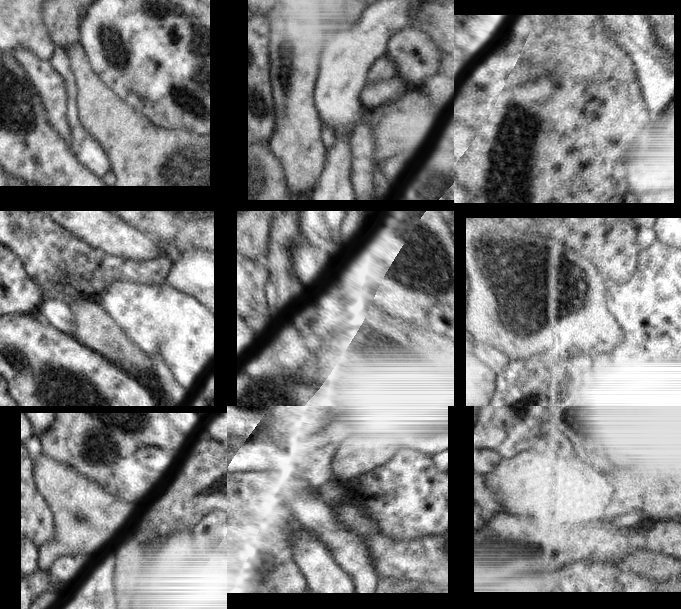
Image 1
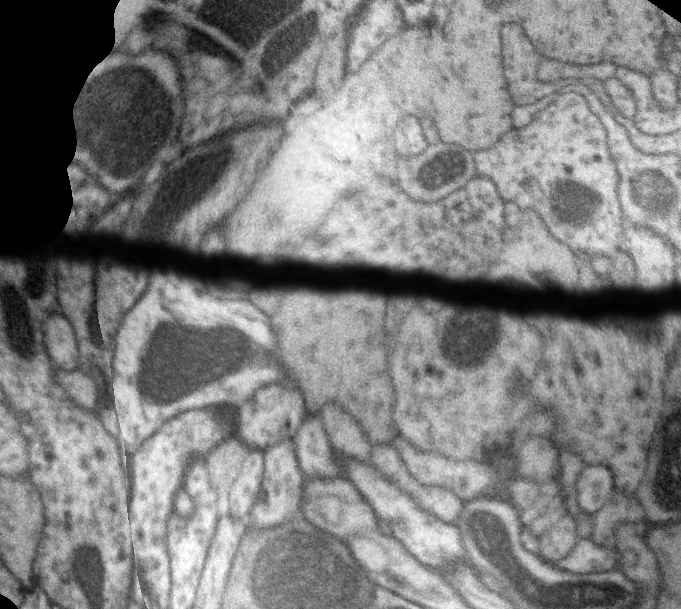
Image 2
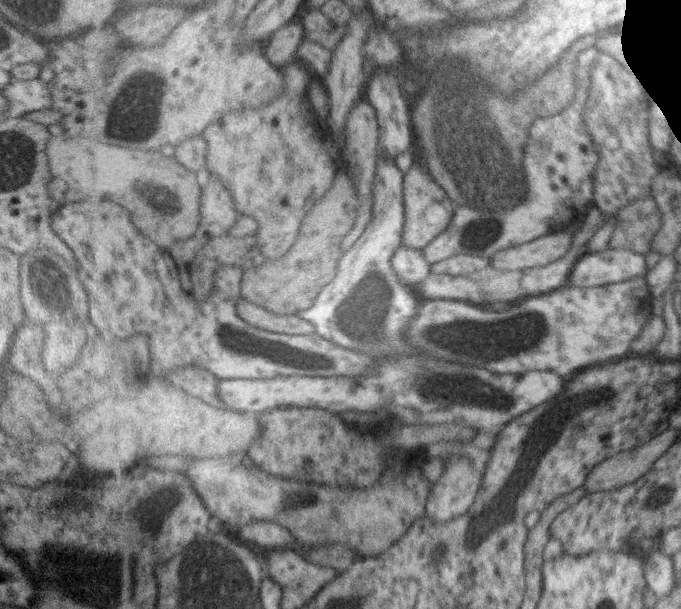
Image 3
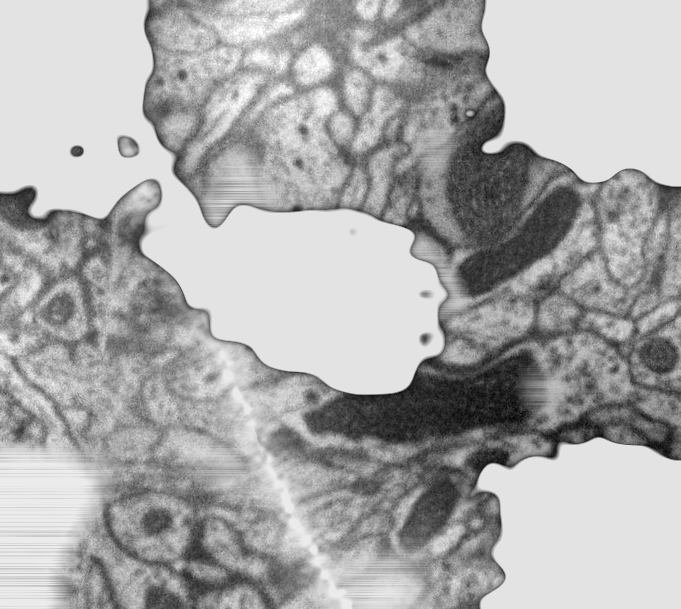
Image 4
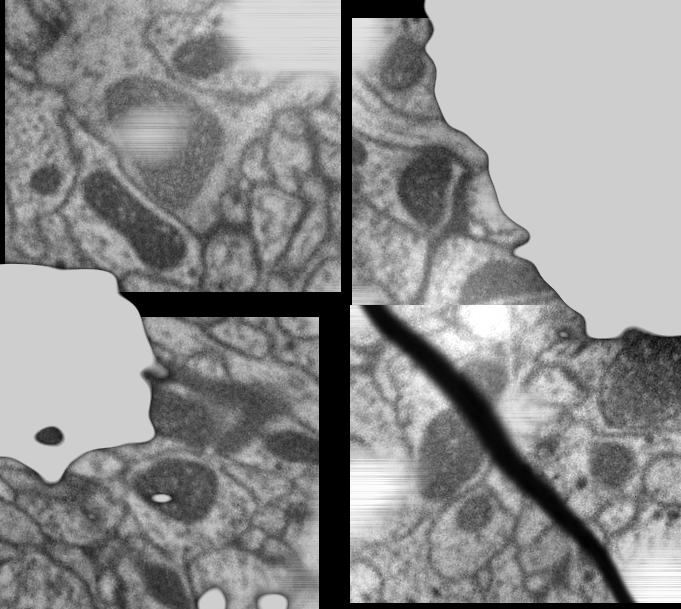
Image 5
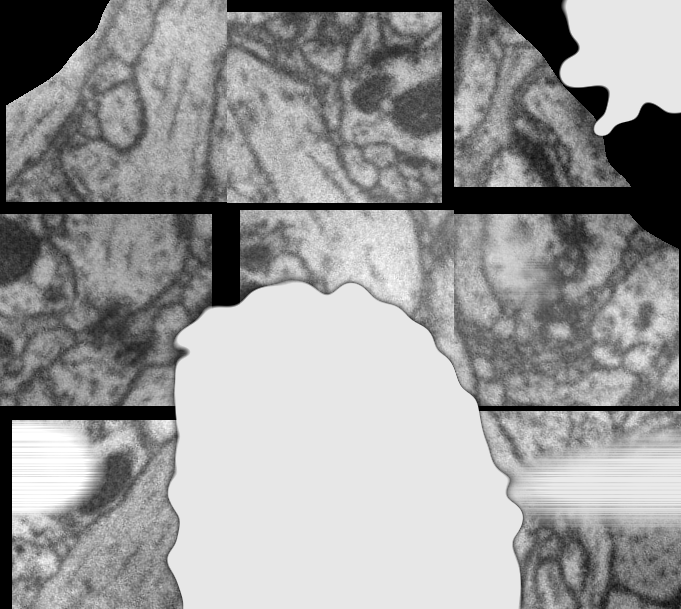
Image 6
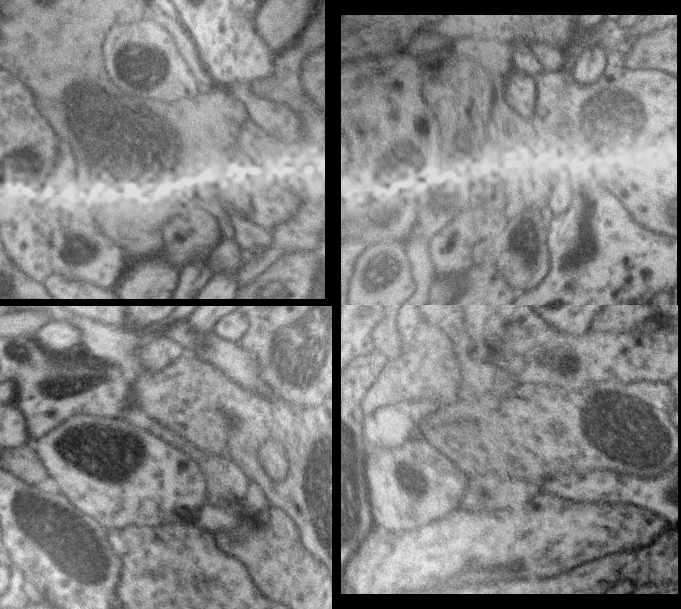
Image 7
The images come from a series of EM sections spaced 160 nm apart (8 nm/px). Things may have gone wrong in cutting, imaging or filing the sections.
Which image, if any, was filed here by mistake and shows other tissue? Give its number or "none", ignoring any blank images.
6

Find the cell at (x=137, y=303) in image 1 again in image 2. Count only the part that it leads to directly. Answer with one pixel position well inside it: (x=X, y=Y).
(x=187, y=544)

